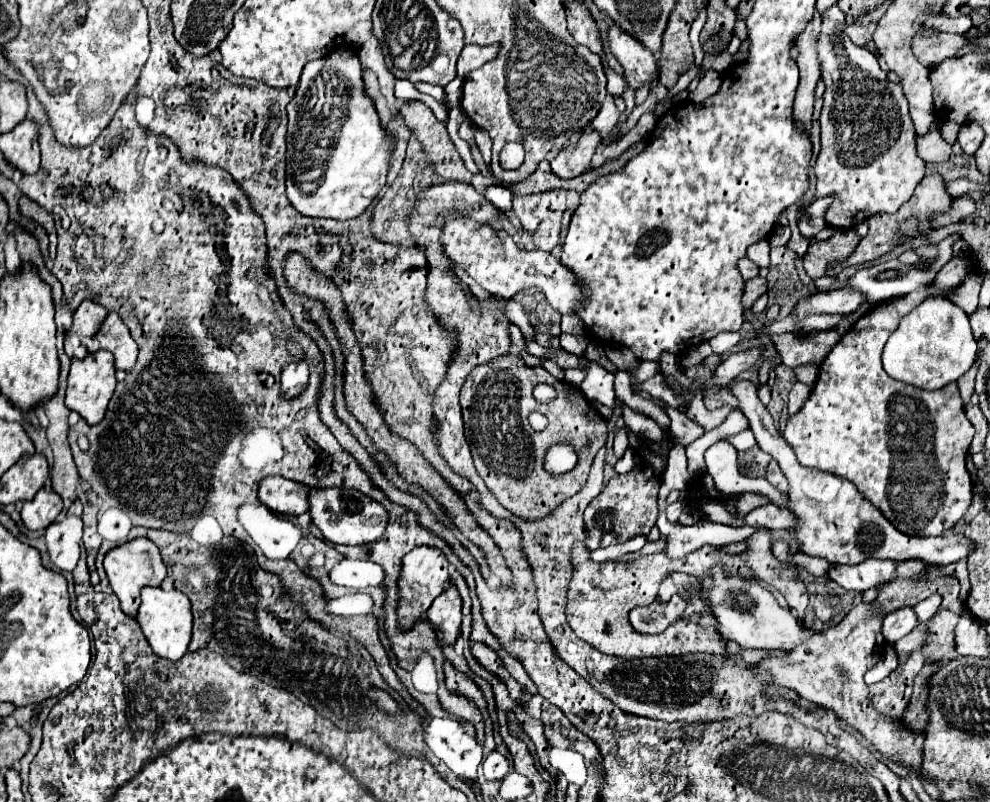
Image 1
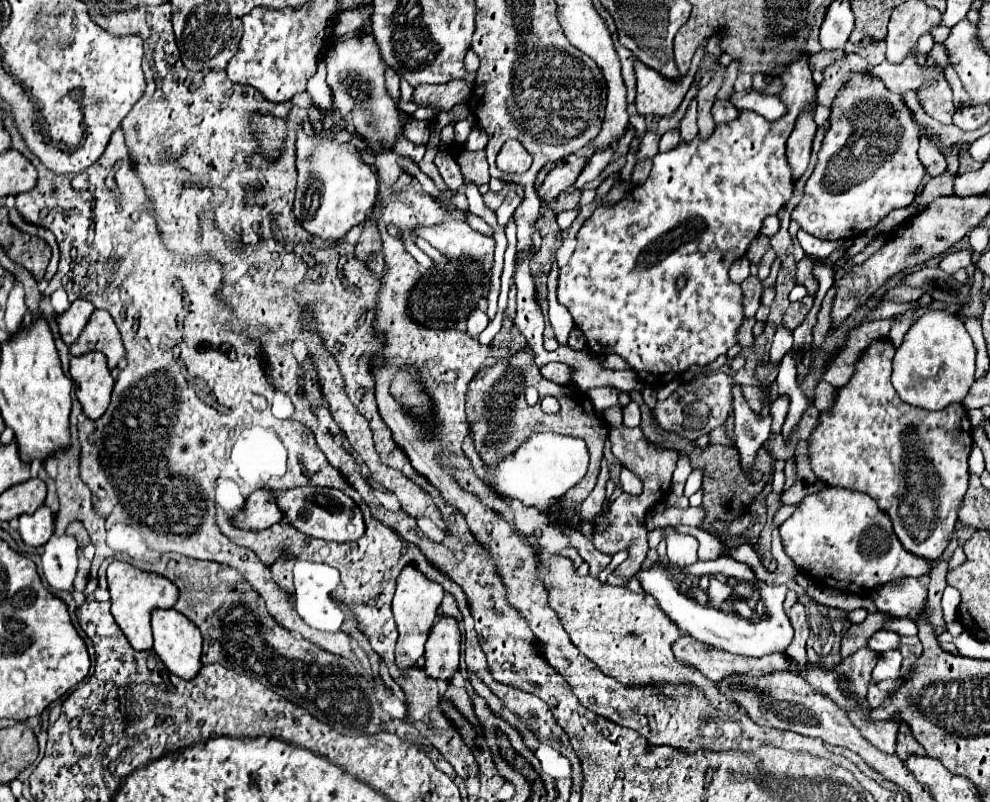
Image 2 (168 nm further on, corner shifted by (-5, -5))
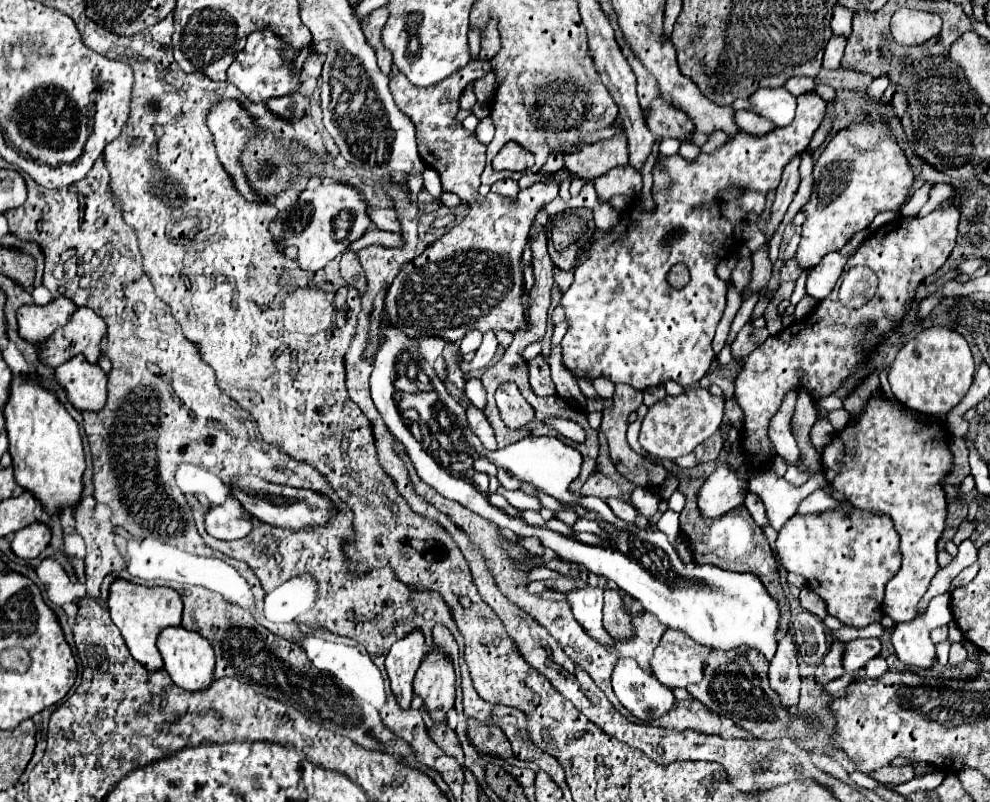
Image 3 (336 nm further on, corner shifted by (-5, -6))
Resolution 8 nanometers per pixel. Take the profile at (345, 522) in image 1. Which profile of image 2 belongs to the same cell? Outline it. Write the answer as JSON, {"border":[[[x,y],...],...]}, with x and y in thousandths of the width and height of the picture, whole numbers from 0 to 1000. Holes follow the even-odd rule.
{"border":[[[300,607],[290,612],[280,612],[278,622],[280,630],[286,635],[288,645],[294,650],[294,655],[312,670],[351,677],[351,675],[361,675],[363,670],[369,667],[369,650],[365,635],[357,627],[355,620],[351,620],[342,610]]]}

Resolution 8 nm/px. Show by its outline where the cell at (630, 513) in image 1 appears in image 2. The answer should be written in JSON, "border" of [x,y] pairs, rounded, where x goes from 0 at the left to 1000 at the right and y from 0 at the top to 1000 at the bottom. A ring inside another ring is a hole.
{"border":[[[625,532],[625,535],[615,535],[615,550],[617,550],[617,560],[621,565],[621,570],[627,575],[629,582],[633,582],[635,587],[639,587],[647,602],[649,602],[649,615],[647,617],[635,617],[635,615],[627,615],[613,635],[613,645],[617,650],[617,655],[613,655],[613,660],[601,660],[599,665],[599,680],[609,687],[609,690],[623,690],[627,685],[631,685],[635,690],[635,695],[620,711],[623,717],[629,717],[631,724],[639,719],[646,709],[656,680],[654,680],[654,665],[656,660],[652,657],[652,647],[654,642],[674,622],[674,615],[678,610],[678,592],[684,577],[684,562],[680,560],[672,560],[668,555],[662,555],[658,550],[652,547],[647,532],[635,535],[635,532]]]}

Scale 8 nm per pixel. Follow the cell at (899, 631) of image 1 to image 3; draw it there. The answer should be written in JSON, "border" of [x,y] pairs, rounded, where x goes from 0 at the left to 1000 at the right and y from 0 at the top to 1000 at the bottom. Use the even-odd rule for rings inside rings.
{"border":[[[876,796],[876,798],[862,798],[854,803],[852,810],[852,835],[854,840],[860,840],[874,830],[876,823],[884,820],[890,810],[888,796]]]}

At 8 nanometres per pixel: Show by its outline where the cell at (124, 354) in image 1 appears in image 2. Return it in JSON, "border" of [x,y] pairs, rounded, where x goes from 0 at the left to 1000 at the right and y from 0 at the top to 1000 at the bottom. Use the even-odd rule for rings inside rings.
{"border":[[[98,385],[92,393],[82,420],[70,433],[70,438],[72,443],[102,438],[110,448],[110,460],[116,460],[122,450],[126,450],[126,430],[122,425],[122,415],[114,395],[104,385]]]}

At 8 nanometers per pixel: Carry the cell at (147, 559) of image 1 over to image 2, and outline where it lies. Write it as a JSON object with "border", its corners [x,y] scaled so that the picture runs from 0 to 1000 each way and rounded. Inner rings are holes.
{"border":[[[112,700],[108,707],[108,724],[110,724],[110,739],[112,739],[112,764],[116,769],[116,777],[122,782],[130,802],[140,809],[148,812],[155,807],[155,794],[153,794],[153,759],[171,759],[177,754],[181,737],[175,724],[161,714],[148,714],[144,709],[134,707],[128,700]]]}

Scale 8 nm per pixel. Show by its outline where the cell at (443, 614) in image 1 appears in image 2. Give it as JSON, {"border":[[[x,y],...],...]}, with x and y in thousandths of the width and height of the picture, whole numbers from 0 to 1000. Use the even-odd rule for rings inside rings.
{"border":[[[443,769],[429,804],[429,837],[437,847],[456,847],[464,832],[466,787],[458,769]]]}

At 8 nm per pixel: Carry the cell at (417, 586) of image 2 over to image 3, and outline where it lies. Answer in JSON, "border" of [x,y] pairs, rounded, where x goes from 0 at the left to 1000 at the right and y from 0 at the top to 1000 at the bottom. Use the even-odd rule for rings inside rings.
{"border":[[[419,786],[407,798],[399,800],[391,815],[389,835],[393,843],[395,863],[399,865],[405,885],[411,885],[417,873],[417,843],[431,813],[433,808],[429,803],[427,791]]]}

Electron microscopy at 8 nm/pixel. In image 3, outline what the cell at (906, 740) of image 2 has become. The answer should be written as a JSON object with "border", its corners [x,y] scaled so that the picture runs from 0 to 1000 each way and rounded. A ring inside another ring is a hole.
{"border":[[[892,955],[890,960],[886,960],[882,965],[882,970],[892,978],[892,980],[904,980],[904,978],[912,978],[918,975],[922,970],[922,958],[920,955]]]}

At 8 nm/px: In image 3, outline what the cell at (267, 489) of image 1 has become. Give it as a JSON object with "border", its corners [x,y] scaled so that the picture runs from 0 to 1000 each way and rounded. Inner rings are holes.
{"border":[[[229,621],[221,631],[213,631],[207,646],[207,661],[221,673],[239,673],[252,666],[256,648],[247,641],[237,621]]]}

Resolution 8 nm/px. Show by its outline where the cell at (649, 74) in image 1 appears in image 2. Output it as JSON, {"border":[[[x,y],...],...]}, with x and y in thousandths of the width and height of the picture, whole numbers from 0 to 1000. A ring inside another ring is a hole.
{"border":[[[714,49],[708,54],[708,59],[704,61],[704,69],[698,76],[696,91],[692,96],[688,96],[686,101],[678,101],[678,99],[670,99],[668,91],[662,91],[662,86],[649,81],[647,76],[641,76],[641,94],[643,94],[643,141],[649,146],[670,146],[670,143],[678,143],[686,128],[690,126],[692,116],[698,108],[698,101],[702,96],[702,89],[706,84],[706,76],[710,71]]]}

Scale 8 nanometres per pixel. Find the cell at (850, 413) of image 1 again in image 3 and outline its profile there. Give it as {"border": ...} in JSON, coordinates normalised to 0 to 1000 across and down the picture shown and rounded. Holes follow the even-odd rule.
{"border":[[[890,491],[890,494],[886,494],[886,496],[880,496],[878,504],[876,504],[876,509],[874,509],[874,514],[872,514],[866,524],[860,524],[849,539],[845,539],[843,546],[839,549],[839,554],[837,554],[837,556],[831,561],[831,566],[829,566],[829,581],[831,581],[831,591],[833,591],[835,601],[837,601],[837,606],[843,608],[843,611],[854,613],[856,621],[858,621],[858,626],[860,626],[864,633],[874,636],[874,638],[886,638],[886,641],[890,641],[890,643],[898,643],[898,646],[902,648],[902,656],[904,656],[906,666],[910,668],[912,703],[910,703],[910,711],[904,716],[904,721],[900,721],[900,723],[896,726],[896,731],[894,731],[894,751],[892,751],[892,763],[894,763],[898,771],[902,771],[904,776],[918,776],[920,771],[926,768],[926,758],[924,758],[924,756],[926,756],[926,751],[934,743],[934,738],[936,738],[936,733],[938,733],[938,726],[942,723],[944,713],[948,711],[948,706],[946,706],[946,673],[948,673],[948,668],[953,666],[953,658],[955,658],[955,641],[957,641],[957,626],[955,626],[955,613],[953,613],[951,599],[955,596],[955,591],[957,591],[957,589],[961,586],[961,581],[963,581],[963,569],[961,569],[961,564],[959,564],[955,549],[957,549],[957,539],[948,531],[948,526],[936,529],[936,524],[924,519],[922,514],[916,514],[912,506],[902,504],[894,491]]]}

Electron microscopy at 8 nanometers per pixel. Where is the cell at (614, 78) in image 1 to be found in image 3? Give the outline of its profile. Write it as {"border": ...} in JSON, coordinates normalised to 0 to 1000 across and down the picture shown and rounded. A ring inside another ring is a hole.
{"border":[[[631,165],[621,167],[617,175],[609,175],[597,182],[591,182],[583,192],[573,192],[569,209],[577,222],[601,224],[611,219],[617,209],[633,207],[633,172]]]}

